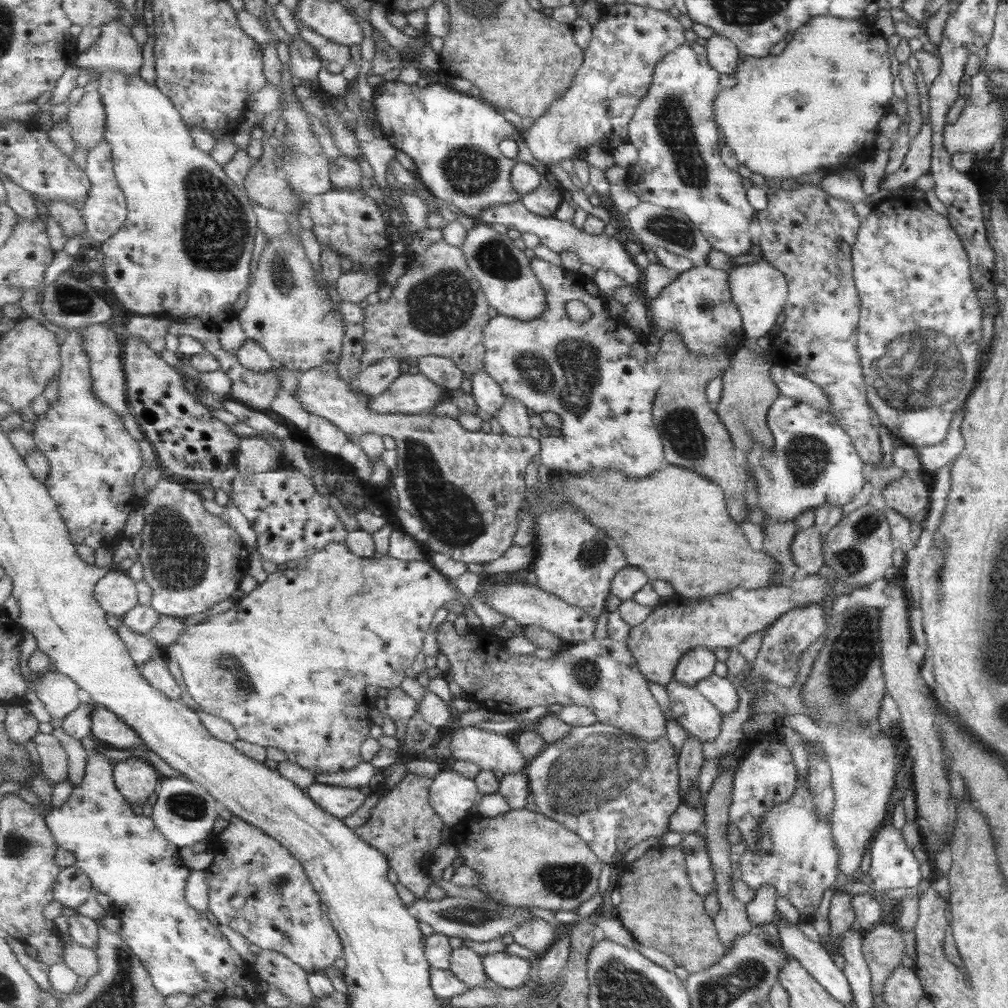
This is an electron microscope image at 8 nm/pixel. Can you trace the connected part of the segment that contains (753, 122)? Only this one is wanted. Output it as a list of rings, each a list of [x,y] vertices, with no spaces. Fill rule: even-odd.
[[[813,16],[791,33],[791,40],[777,55],[750,57],[745,55],[738,62],[731,74],[720,74],[720,90],[714,102],[714,113],[717,130],[725,136],[725,146],[733,152],[739,165],[745,166],[752,173],[761,174],[769,184],[776,184],[786,178],[797,178],[801,174],[813,174],[813,172],[837,173],[843,169],[853,169],[856,165],[870,159],[877,153],[875,139],[879,136],[877,122],[886,113],[891,112],[889,98],[891,98],[891,72],[889,69],[889,55],[886,50],[885,38],[872,26],[863,20],[847,20],[833,16]]]

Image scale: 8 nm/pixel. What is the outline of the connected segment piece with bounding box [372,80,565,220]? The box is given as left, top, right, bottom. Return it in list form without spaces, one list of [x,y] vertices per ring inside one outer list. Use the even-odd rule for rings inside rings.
[[[382,81],[373,93],[372,117],[381,124],[383,136],[396,148],[406,153],[413,160],[417,168],[418,179],[423,182],[427,190],[437,198],[454,205],[468,217],[478,219],[481,212],[485,212],[492,205],[521,202],[526,208],[539,216],[555,217],[557,208],[564,202],[565,189],[557,182],[557,178],[549,173],[549,169],[536,156],[526,143],[522,130],[515,128],[505,118],[503,110],[499,110],[491,103],[471,98],[467,94],[451,90],[451,86],[444,81],[431,83],[419,88],[415,83],[405,84],[400,81]],[[512,139],[518,146],[517,156],[507,158],[501,154],[499,144],[503,140]],[[518,162],[532,164],[542,176],[542,183],[529,194],[521,196],[513,186],[512,172]]]

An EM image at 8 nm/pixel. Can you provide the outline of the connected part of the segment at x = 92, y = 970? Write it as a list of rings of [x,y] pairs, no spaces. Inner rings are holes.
[[[71,938],[64,948],[64,963],[77,975],[86,977],[99,976],[98,954],[95,950],[82,945],[79,941]]]

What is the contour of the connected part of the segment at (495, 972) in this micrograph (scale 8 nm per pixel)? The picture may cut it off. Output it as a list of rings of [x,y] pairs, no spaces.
[[[505,950],[485,955],[483,964],[488,978],[499,987],[519,988],[524,984],[532,985],[535,979],[529,960]]]

